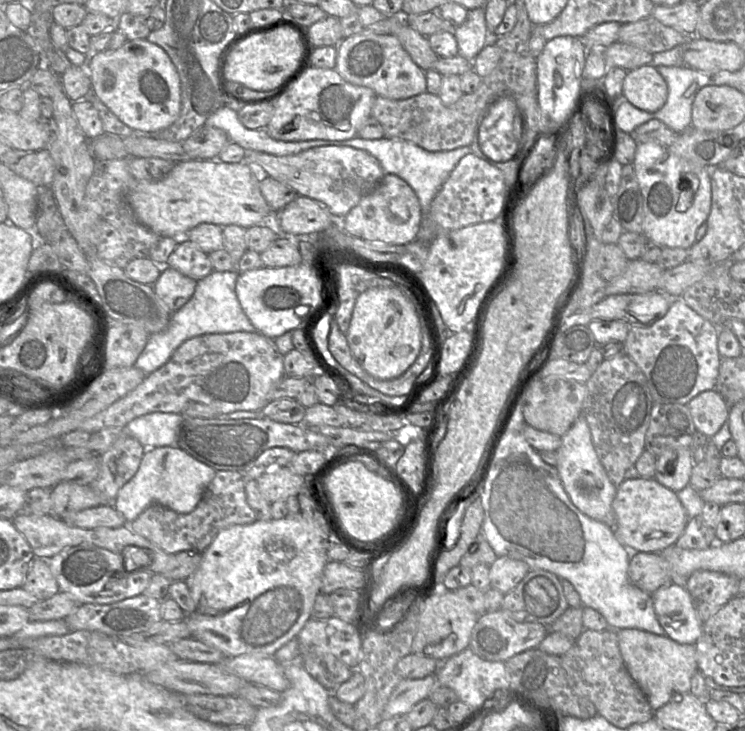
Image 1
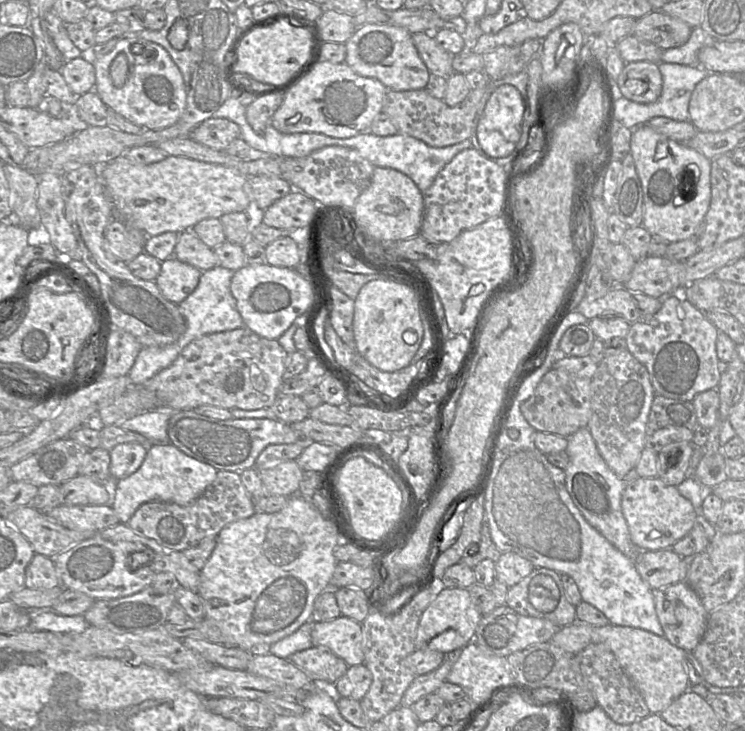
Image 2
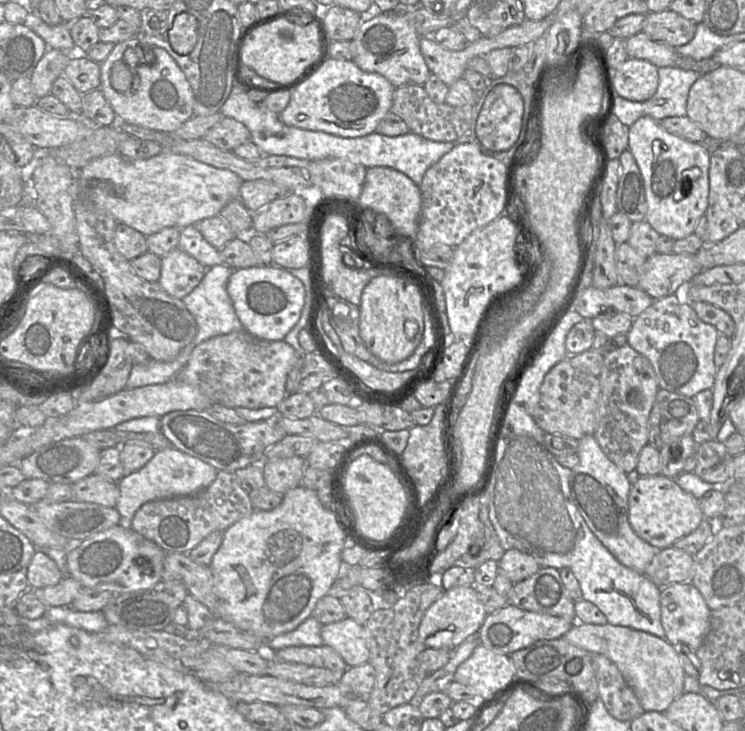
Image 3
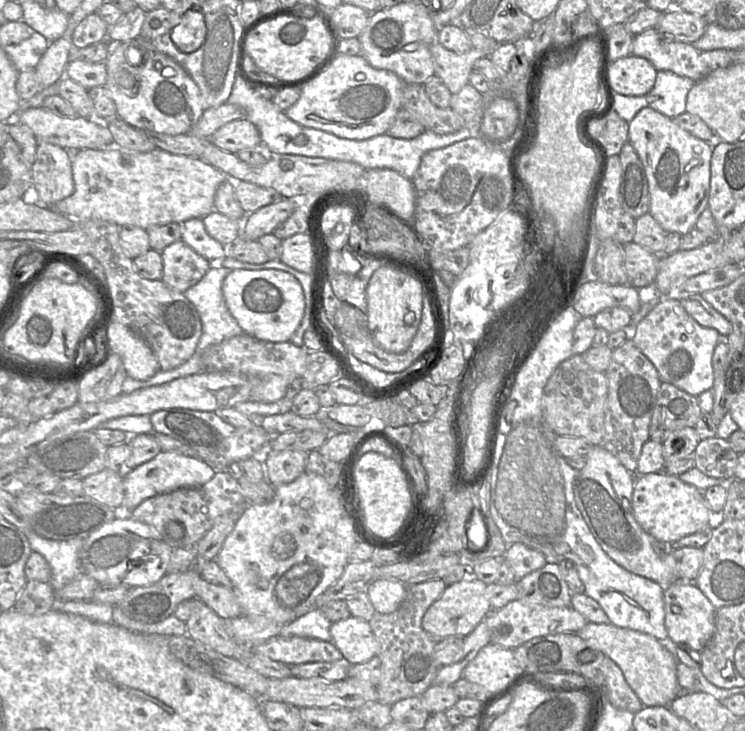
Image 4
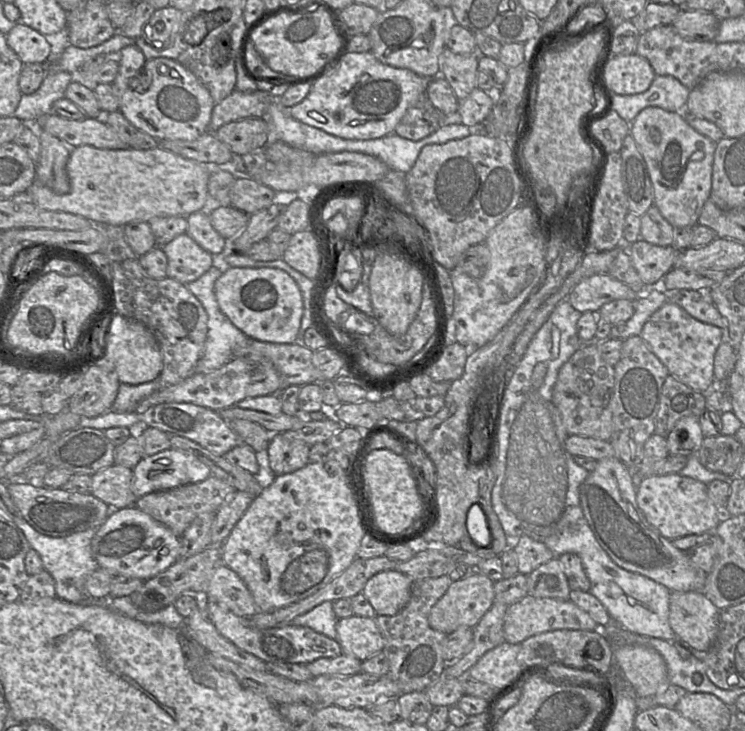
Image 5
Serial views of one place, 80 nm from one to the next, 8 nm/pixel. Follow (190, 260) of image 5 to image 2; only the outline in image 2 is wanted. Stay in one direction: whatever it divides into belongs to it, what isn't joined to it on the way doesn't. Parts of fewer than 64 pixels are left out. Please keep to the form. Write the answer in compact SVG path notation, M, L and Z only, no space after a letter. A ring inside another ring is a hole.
M171 256L161 262L155 282L162 295L178 305L196 289L201 274L198 268Z

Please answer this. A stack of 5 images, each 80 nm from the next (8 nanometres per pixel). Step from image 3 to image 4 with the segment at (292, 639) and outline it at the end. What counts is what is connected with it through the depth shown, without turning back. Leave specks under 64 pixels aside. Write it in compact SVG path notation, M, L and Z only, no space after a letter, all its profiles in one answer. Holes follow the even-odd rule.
M312 609L307 614L285 624L279 636L331 641L330 626L331 621L321 609Z

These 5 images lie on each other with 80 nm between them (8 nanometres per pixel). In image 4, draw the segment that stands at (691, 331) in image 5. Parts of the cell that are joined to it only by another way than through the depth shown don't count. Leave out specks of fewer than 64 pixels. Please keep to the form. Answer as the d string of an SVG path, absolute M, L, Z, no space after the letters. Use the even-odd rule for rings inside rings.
M660 296L660 302L637 324L630 333L630 339L653 363L661 382L670 383L696 397L713 387L712 356L717 343L722 339L722 335L714 328L701 326L686 312L676 296Z

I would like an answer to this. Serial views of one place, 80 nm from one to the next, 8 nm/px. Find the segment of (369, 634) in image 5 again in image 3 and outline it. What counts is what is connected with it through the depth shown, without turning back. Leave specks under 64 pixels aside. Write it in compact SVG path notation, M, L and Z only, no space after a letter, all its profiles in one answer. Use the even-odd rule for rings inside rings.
M350 617L324 624L321 628L323 644L333 648L347 667L369 662L368 634L364 625Z

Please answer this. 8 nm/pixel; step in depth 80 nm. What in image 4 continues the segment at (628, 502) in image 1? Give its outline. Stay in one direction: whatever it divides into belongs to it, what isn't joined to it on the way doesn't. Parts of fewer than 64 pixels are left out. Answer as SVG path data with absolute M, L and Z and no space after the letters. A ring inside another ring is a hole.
M663 471L648 473L634 484L632 512L641 528L660 543L671 544L694 534L706 526L716 527L716 518L704 499L704 491L684 483L678 476Z

